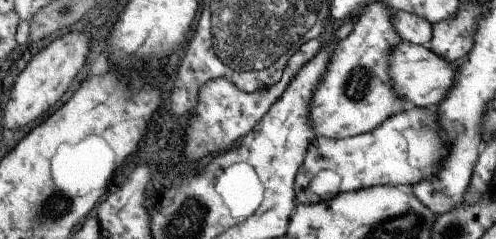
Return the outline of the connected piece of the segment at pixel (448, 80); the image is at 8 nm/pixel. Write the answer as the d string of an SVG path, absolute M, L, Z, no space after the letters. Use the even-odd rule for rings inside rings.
M400 40L392 49L389 49L388 60L389 80L398 97L409 108L426 107L435 108L443 99L449 89L454 85L458 63L437 56L431 49Z

